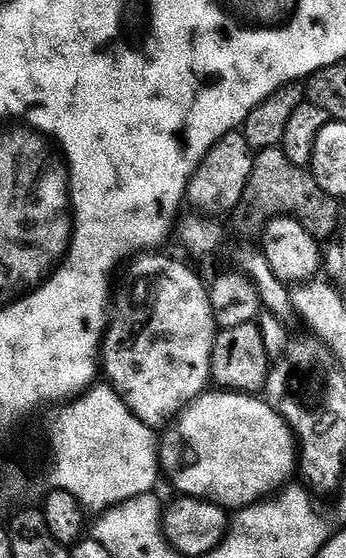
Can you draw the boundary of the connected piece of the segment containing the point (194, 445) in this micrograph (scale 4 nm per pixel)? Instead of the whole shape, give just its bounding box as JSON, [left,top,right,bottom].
[161,390,297,510]

